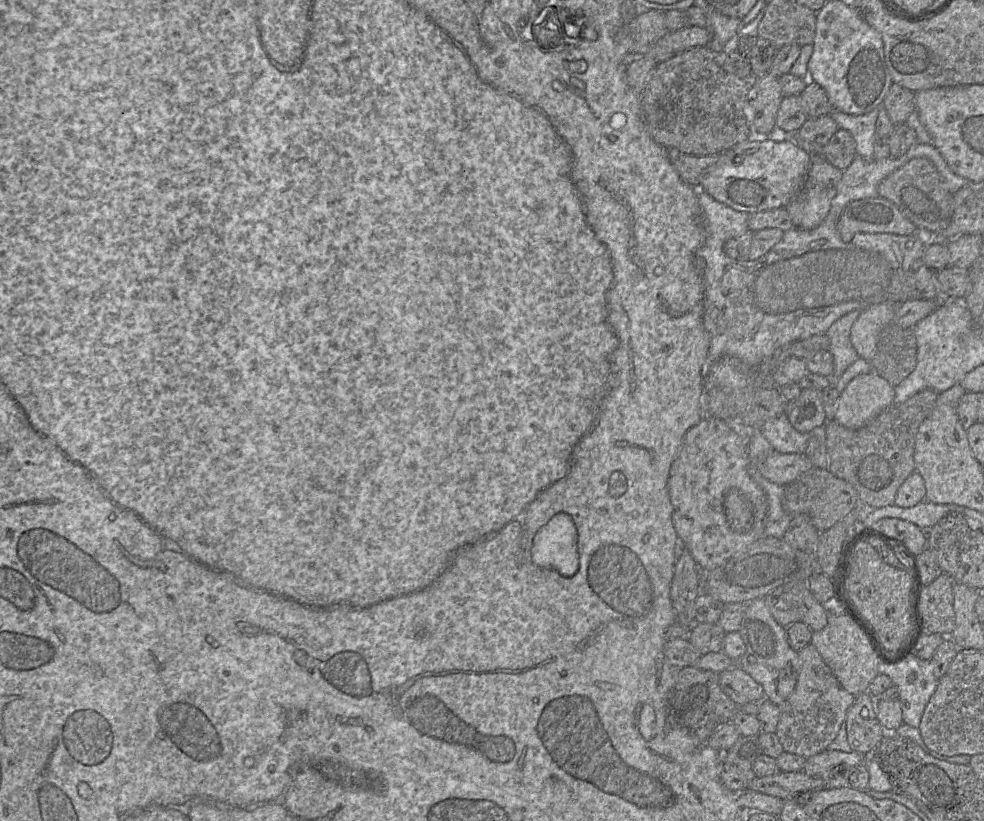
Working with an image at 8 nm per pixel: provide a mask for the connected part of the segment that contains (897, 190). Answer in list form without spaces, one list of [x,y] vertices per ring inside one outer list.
[[[913,158],[888,175],[878,186],[878,196],[890,200],[919,229],[938,235],[950,224],[953,194],[943,183],[935,165],[927,158]]]

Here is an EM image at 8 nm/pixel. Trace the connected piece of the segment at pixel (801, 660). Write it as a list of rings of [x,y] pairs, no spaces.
[[[809,643],[798,651],[798,677],[791,695],[779,707],[776,734],[785,752],[809,758],[827,750],[836,738],[855,697],[847,692]]]

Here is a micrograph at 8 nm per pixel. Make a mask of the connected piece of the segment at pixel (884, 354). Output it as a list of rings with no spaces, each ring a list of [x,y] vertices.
[[[893,323],[878,338],[871,369],[891,386],[898,386],[917,365],[917,339],[914,327],[903,328]]]

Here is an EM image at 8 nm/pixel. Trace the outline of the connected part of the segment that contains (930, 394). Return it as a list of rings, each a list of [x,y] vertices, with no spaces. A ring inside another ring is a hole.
[[[932,389],[922,390],[900,404],[893,404],[860,429],[847,429],[835,420],[826,421],[828,470],[848,482],[856,491],[861,505],[877,509],[894,505],[896,493],[902,483],[915,471],[914,450],[916,434],[921,423],[930,415],[939,393]]]

